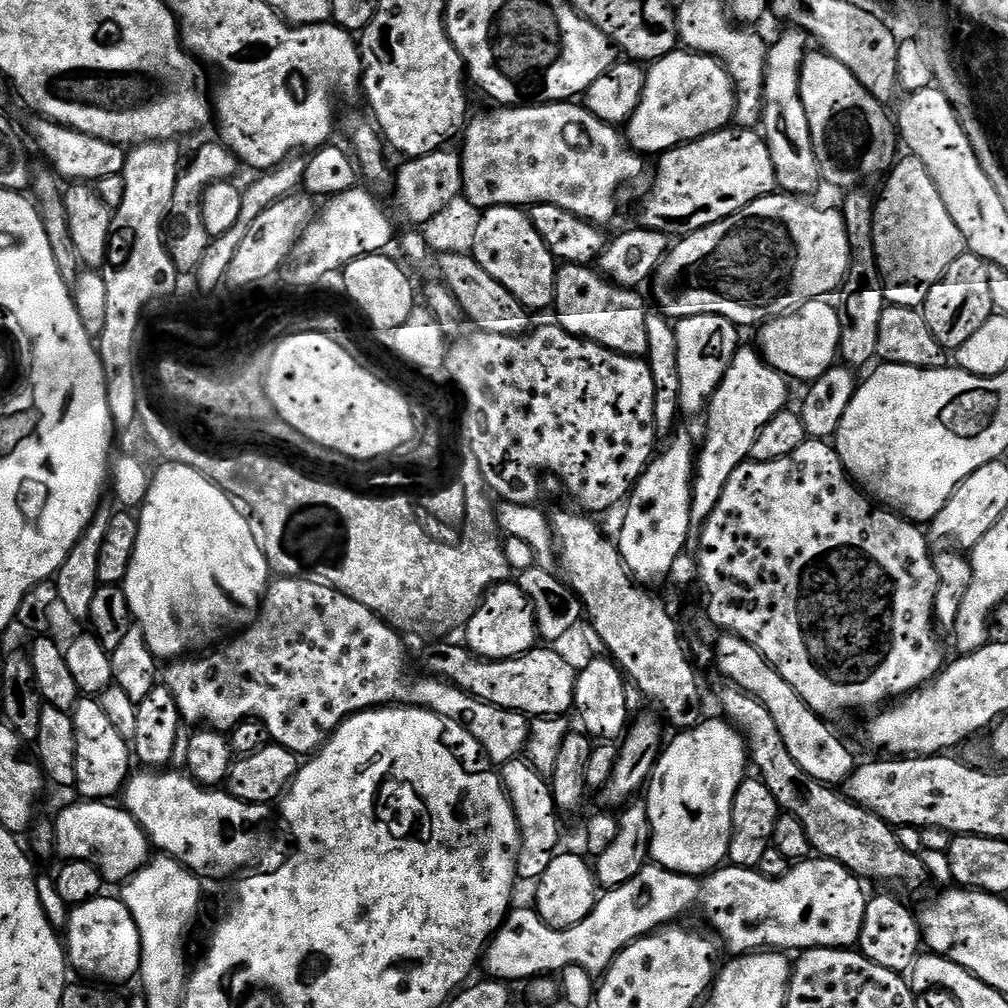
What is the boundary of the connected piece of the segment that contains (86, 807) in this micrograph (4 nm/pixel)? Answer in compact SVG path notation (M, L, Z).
M84 800L64 808L55 817L56 851L65 861L90 863L109 885L123 885L150 859L148 835L123 806L102 800Z

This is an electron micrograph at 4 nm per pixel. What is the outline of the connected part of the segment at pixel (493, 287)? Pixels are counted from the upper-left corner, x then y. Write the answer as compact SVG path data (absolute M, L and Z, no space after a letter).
M446 253L439 257L440 276L439 279L458 298L462 310L468 316L471 327L481 332L490 334L506 334L507 336L523 336L532 331L534 321L533 313L502 286L502 282L490 278L482 266L478 266L475 256L469 253Z

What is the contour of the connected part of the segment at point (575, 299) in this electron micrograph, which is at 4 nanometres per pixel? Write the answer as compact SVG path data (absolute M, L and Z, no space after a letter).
M561 263L556 269L556 302L554 305L555 323L567 330L571 336L580 336L584 340L594 342L603 348L609 348L623 356L647 357L646 346L646 314L649 309L639 296L639 291L620 287L614 284L595 267L586 264Z

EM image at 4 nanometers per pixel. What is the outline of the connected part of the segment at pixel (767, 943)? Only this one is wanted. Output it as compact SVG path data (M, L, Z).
M809 858L793 863L791 867L789 867L788 872L784 876L779 876L776 880L774 878L766 878L755 868L721 866L717 868L715 872L711 873L703 883L704 882L705 884L703 888L703 886L700 885L701 881L695 876L683 876L681 872L671 872L670 870L661 868L660 865L655 862L648 862L643 865L643 868L636 877L630 878L629 881L619 885L617 888L607 889L607 891L597 899L594 911L592 911L586 918L582 918L582 922L578 922L578 926L570 926L569 928L550 928L548 923L536 913L535 907L513 907L511 911L509 911L507 918L504 920L504 925L498 929L495 936L488 941L488 947L484 949L484 955L482 957L482 972L484 968L485 973L483 973L483 975L498 981L513 982L512 980L521 980L521 982L527 982L538 976L552 976L553 974L559 974L566 966L582 966L582 970L586 970L594 978L603 977L604 973L608 971L608 968L611 967L612 963L616 961L616 955L618 955L622 949L629 948L635 940L640 940L643 936L651 936L652 933L659 932L661 928L684 918L680 916L686 915L696 903L700 903L701 906L704 907L704 912L708 915L709 922L712 923L718 931L720 931L721 937L719 936L719 939L722 941L722 944L722 939L724 939L725 946L732 951L732 954L751 954L764 949L789 950L788 948L796 948L795 950L807 950L809 948L842 948L848 950L851 949L857 941L859 941L862 922L866 918L866 906L870 899L869 893L864 893L865 881L861 879L861 877L854 875L846 866L842 866L833 860L825 860L823 858Z

